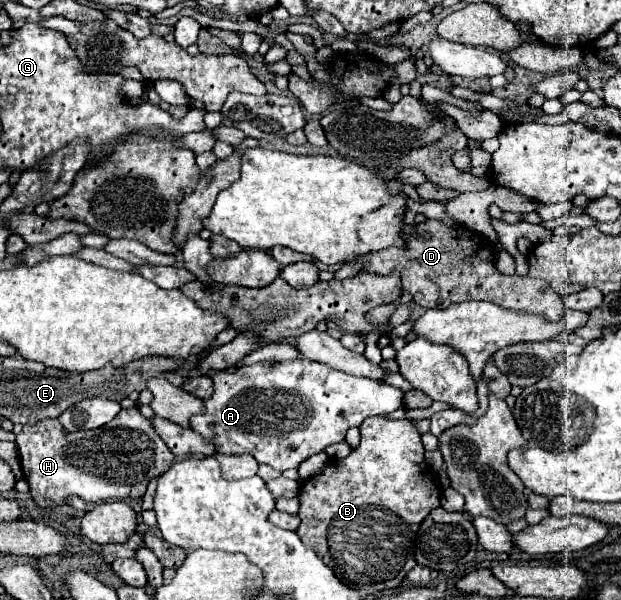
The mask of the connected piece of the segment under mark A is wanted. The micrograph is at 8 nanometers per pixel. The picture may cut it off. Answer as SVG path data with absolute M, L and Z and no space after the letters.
M302 357L280 363L242 365L234 373L216 371L210 375L210 379L214 381L214 393L212 397L202 399L204 411L190 419L190 429L204 441L212 443L218 453L252 453L258 463L268 463L278 471L298 469L298 465L310 455L324 451L328 445L344 441L346 431L350 427L360 427L366 417L388 415L400 409L404 395L392 385L378 383L368 377L348 375Z

